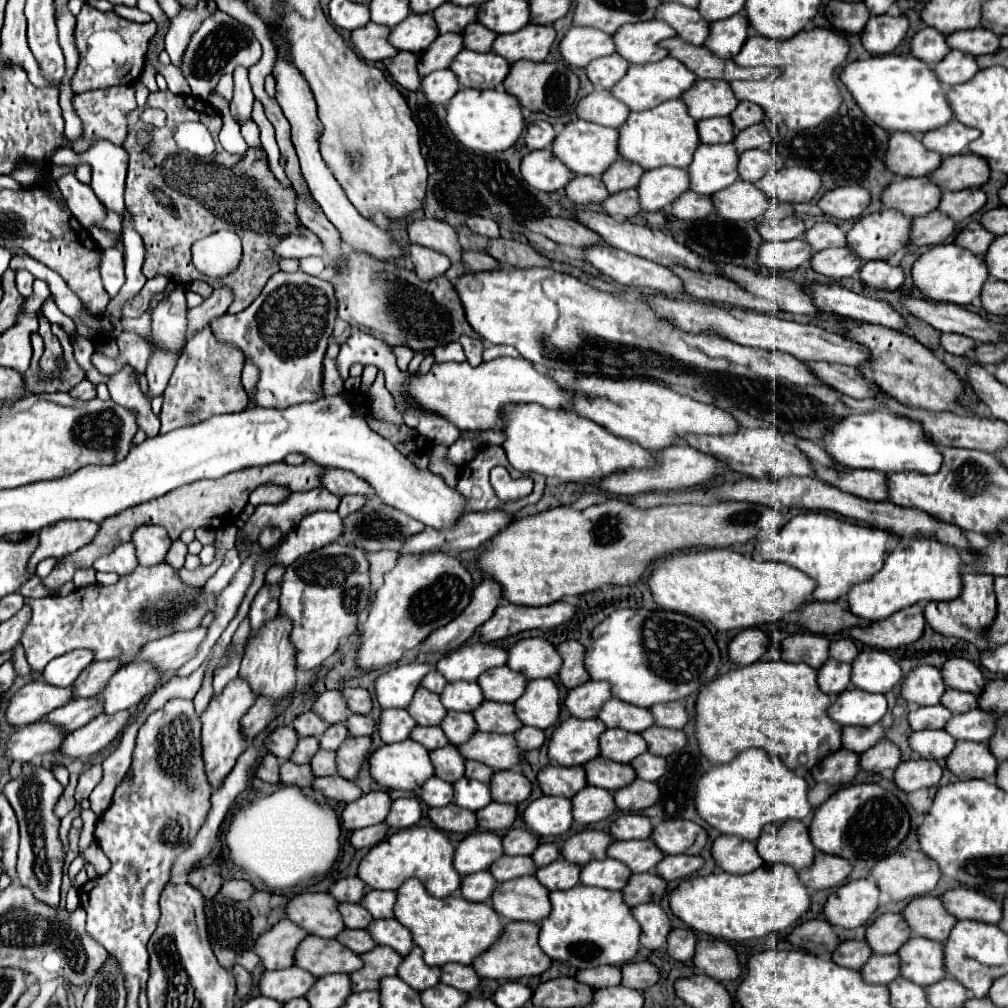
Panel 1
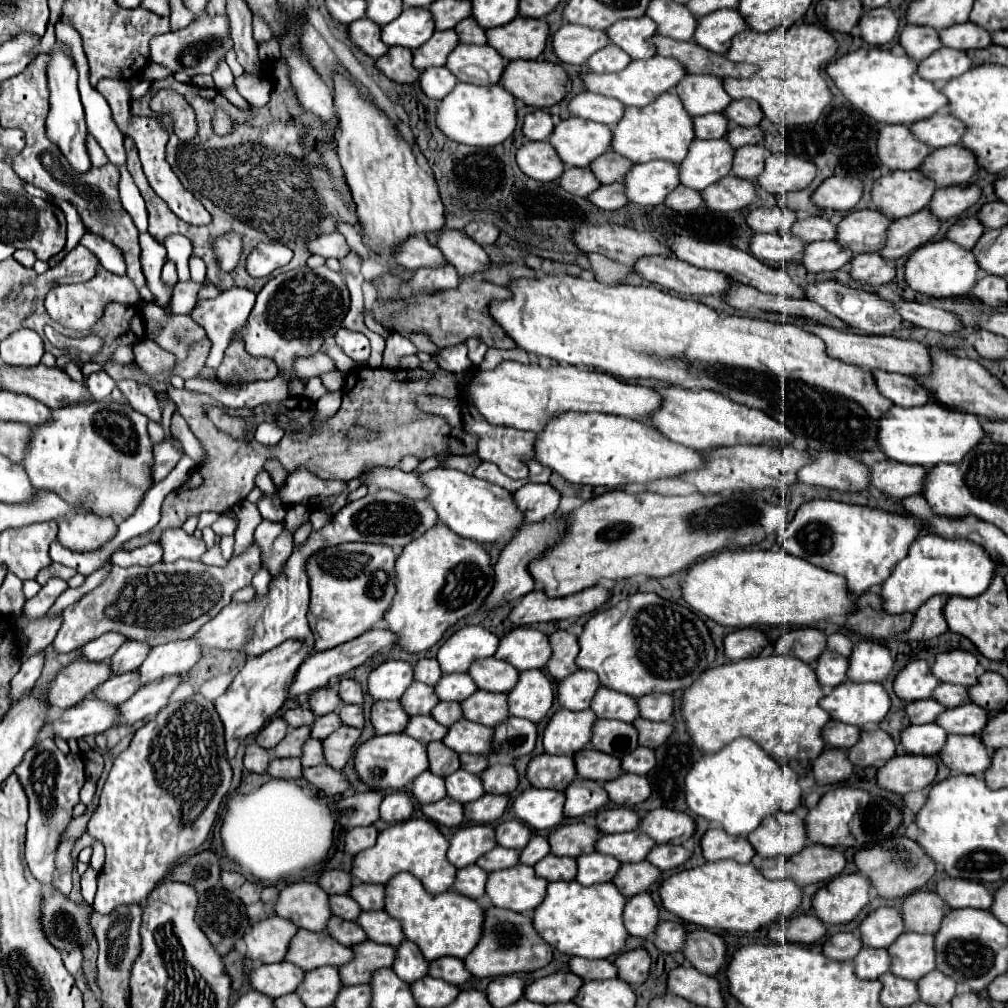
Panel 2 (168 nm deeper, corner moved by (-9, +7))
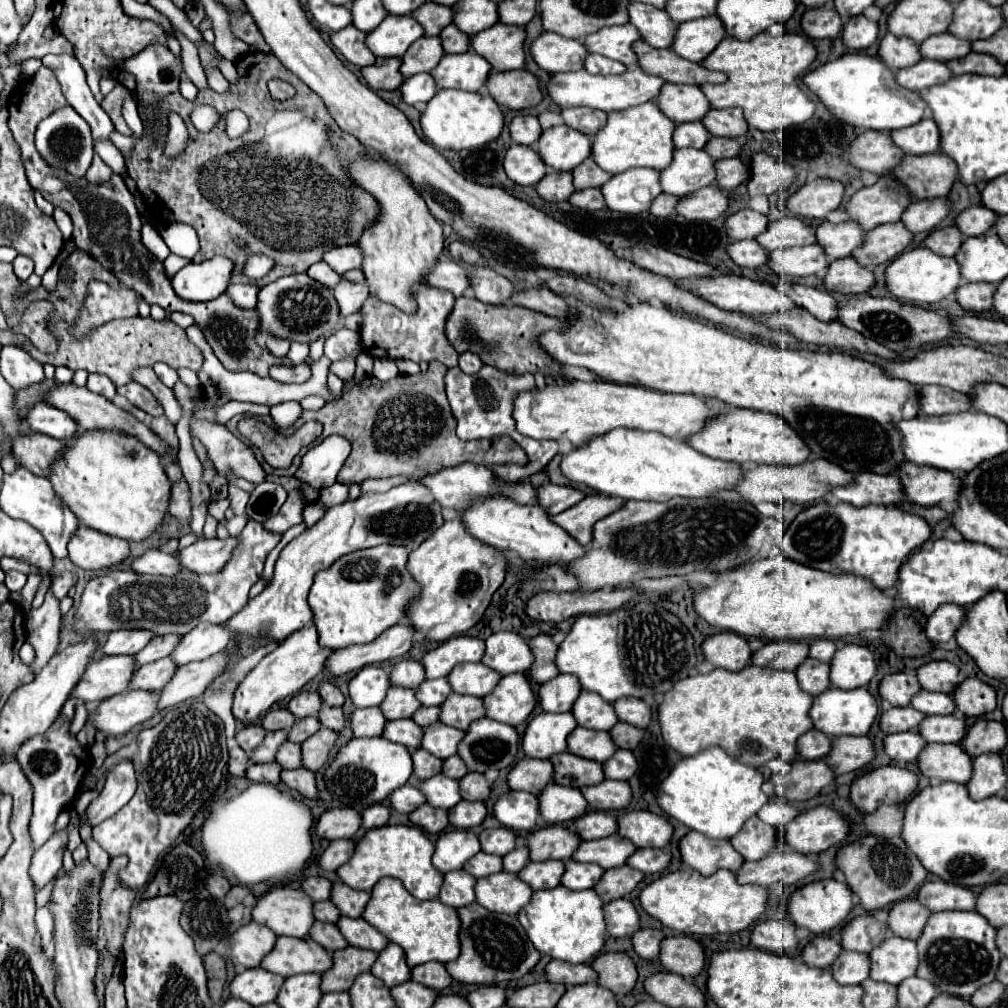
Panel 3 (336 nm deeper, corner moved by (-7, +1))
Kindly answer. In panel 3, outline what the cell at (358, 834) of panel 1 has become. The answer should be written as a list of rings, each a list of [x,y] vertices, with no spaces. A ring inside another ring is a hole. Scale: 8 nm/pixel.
[[[351,839],[331,841],[329,847],[323,851],[323,855],[319,857],[319,867],[325,871],[337,871],[337,867],[341,867],[353,853],[353,847],[355,843]]]

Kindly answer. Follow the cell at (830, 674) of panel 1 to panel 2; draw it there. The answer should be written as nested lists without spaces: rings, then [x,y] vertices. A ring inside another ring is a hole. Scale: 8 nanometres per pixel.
[[[825,651],[819,663],[815,665],[819,683],[829,689],[841,685],[847,679],[847,669],[849,669],[849,659],[839,657],[839,653],[831,653],[831,651]]]

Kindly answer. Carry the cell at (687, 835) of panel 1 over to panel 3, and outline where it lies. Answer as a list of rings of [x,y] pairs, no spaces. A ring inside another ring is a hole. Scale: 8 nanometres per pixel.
[[[629,811],[617,821],[617,833],[635,847],[665,847],[673,837],[673,827],[661,815],[649,811]]]

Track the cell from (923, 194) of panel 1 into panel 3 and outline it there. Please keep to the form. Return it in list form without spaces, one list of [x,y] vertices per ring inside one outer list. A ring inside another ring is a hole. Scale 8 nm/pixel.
[[[881,177],[875,185],[871,187],[863,187],[859,189],[845,205],[845,213],[849,215],[851,221],[855,223],[861,223],[861,227],[865,231],[877,227],[877,225],[883,225],[883,223],[895,223],[901,219],[901,213],[905,211],[905,207],[909,207],[911,203],[911,195],[905,187],[897,185],[893,181],[893,177]]]

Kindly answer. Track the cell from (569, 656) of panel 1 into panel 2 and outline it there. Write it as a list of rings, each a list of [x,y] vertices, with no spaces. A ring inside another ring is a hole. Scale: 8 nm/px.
[[[555,631],[549,641],[553,647],[553,655],[547,663],[547,671],[555,679],[565,679],[579,669],[575,663],[575,657],[579,653],[579,639],[569,631]]]

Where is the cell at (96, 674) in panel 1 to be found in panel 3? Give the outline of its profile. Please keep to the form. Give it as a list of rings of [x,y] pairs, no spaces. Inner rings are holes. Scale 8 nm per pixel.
[[[165,635],[165,637],[155,637],[143,651],[139,651],[135,655],[135,665],[141,667],[145,663],[151,663],[151,661],[157,661],[157,659],[163,659],[167,655],[173,653],[173,649],[179,645],[181,641],[181,635]]]

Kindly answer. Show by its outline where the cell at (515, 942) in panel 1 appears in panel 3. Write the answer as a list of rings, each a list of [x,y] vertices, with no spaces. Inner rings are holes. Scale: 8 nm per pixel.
[[[479,903],[459,907],[457,913],[461,921],[459,927],[461,953],[457,959],[445,963],[445,969],[451,975],[451,979],[469,985],[499,985],[523,977],[537,965],[541,955],[533,947],[533,943],[529,943],[521,923],[517,921],[517,915],[491,913]]]

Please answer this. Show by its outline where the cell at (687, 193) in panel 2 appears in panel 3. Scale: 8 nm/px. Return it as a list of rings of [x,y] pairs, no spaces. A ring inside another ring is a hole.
[[[657,195],[649,207],[649,213],[655,217],[667,217],[673,213],[673,207],[677,205],[677,197],[675,195]]]

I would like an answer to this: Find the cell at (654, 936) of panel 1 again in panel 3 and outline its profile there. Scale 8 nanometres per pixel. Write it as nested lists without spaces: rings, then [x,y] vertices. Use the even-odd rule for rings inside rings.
[[[615,899],[605,903],[605,923],[611,937],[629,937],[639,929],[637,909],[629,899]]]

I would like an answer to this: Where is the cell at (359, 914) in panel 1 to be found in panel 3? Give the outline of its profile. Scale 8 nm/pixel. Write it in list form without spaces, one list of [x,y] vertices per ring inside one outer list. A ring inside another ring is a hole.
[[[319,901],[319,903],[313,903],[313,917],[317,921],[337,923],[337,919],[341,917],[341,913],[337,911],[337,907],[331,901]]]

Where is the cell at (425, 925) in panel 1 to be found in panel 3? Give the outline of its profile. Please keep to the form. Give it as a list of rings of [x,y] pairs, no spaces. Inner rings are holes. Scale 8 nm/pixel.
[[[385,877],[379,883],[375,883],[371,899],[365,905],[361,917],[369,921],[379,933],[383,933],[391,943],[399,945],[405,951],[409,967],[427,961],[447,963],[449,959],[457,959],[457,911],[445,907],[443,903],[437,903],[437,899],[413,899],[413,895],[409,895],[405,887],[401,887],[399,879]]]

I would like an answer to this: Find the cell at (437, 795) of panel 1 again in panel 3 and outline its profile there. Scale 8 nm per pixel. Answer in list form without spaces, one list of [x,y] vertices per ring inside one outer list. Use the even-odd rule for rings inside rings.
[[[407,783],[389,795],[389,807],[395,809],[397,813],[409,813],[423,803],[425,803],[425,797],[421,795],[421,791],[417,791],[413,783]]]

